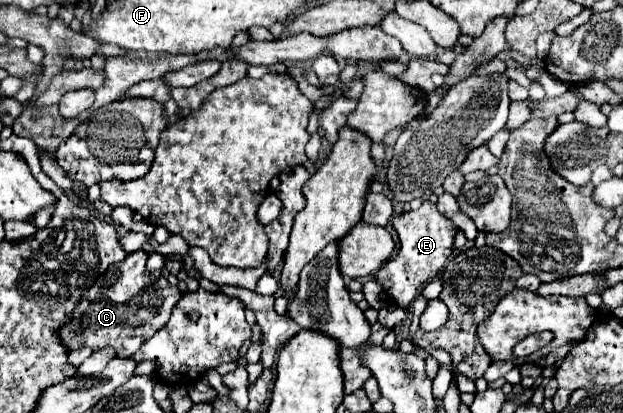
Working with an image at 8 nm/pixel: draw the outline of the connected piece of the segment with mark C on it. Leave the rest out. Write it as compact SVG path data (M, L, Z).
M138 249L126 255L116 277L102 275L94 283L94 287L86 291L74 311L74 319L64 325L60 333L68 349L86 345L98 351L112 345L118 351L118 357L130 357L140 349L144 339L150 339L156 329L168 323L172 307L178 303L182 293L178 291L178 287L170 285L166 277L152 277L146 271L148 257L150 253L146 249Z

